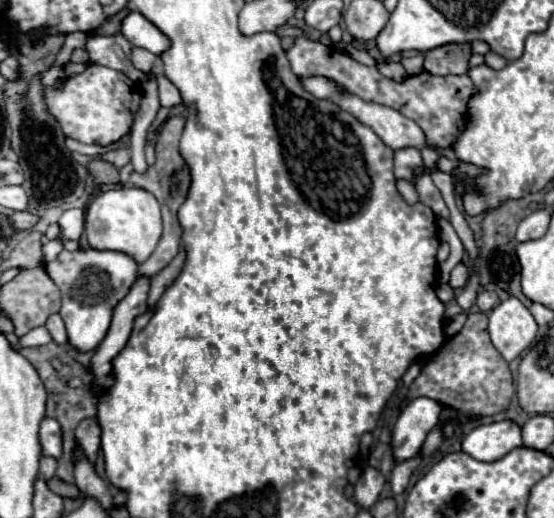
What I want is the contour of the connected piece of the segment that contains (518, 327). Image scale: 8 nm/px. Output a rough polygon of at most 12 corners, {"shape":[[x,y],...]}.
{"shape":[[516,297],[492,309],[488,333],[512,361],[538,325]]}

